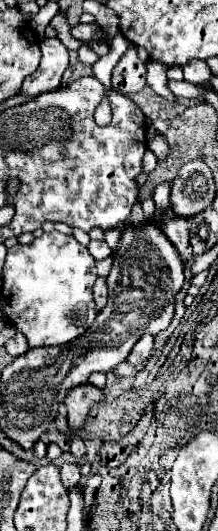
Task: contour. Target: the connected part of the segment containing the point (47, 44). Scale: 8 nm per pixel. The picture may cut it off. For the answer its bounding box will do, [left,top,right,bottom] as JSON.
[21,38,69,96]

